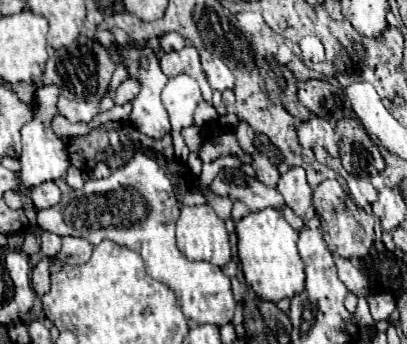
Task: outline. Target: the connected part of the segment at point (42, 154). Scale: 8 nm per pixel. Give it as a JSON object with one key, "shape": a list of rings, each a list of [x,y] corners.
{"shape":[[[52,84],[40,86],[36,90],[36,96],[34,96],[34,118],[22,128],[22,144],[24,144],[22,156],[20,156],[22,186],[24,186],[24,190],[22,190],[22,198],[24,198],[22,204],[24,204],[24,208],[22,210],[24,210],[24,214],[30,220],[28,228],[36,226],[36,208],[34,208],[34,204],[30,200],[32,186],[40,186],[42,182],[48,182],[48,180],[58,180],[70,168],[70,158],[68,158],[66,144],[52,130],[52,120],[58,114],[58,108],[56,108],[58,94],[60,94],[60,90],[56,90],[56,86],[52,86]]]}

